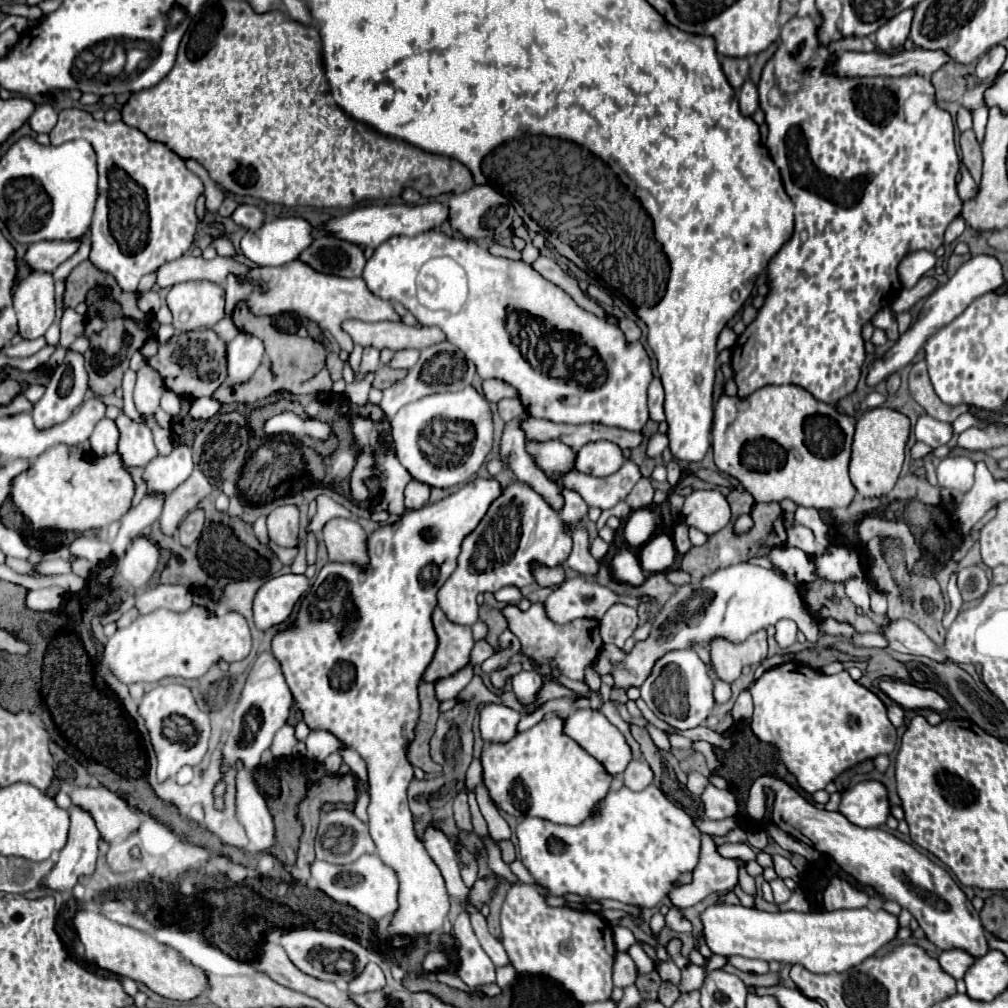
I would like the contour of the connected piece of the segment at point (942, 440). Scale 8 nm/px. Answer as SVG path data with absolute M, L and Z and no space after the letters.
M923 414L917 418L917 422L913 426L913 436L917 440L929 444L931 448L937 448L937 446L947 444L949 438L953 436L953 432L947 422L939 422L939 420L933 420L931 416Z

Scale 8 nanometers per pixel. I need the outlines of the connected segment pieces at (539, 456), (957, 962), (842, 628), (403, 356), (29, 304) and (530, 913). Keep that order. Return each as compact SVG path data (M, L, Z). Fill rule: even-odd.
M549 440L549 442L529 442L527 450L533 454L537 466L547 472L553 480L559 480L559 476L567 470L573 468L575 462L575 450L565 446L559 440Z
M945 950L939 956L939 966L943 968L943 972L947 972L949 976L953 976L955 980L963 978L963 974L967 972L967 968L975 962L973 956L969 956L963 950Z
M831 618L829 620L821 620L819 628L825 630L829 636L845 636L845 638L849 638L851 634L855 634L855 630L849 624L841 624L841 622L835 622Z
M399 350L399 352L395 352L395 356L389 362L389 366L391 368L405 368L405 370L409 370L409 368L415 366L417 360L419 360L419 350Z
M29 274L13 296L13 308L19 320L19 336L35 340L55 322L55 282L51 274Z
M511 884L503 908L501 908L501 944L509 954L511 964L519 974L543 974L569 990L577 1002L601 1002L611 996L613 980L611 968L615 958L615 942L613 942L613 928L607 924L599 914L589 910L575 910L575 908L553 908L547 906L545 896L531 884Z

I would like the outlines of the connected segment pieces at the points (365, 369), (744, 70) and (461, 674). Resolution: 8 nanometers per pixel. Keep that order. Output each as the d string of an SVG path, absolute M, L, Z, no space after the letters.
M365 348L363 360L361 360L361 366L359 366L359 372L355 374L355 382L361 382L369 372L375 372L377 366L379 366L379 350Z
M719 56L719 62L729 84L735 90L739 90L743 82L749 78L749 62L745 58L727 58L727 56Z
M467 666L443 680L437 680L435 682L435 698L441 702L455 698L471 682L471 678L473 678L473 666Z

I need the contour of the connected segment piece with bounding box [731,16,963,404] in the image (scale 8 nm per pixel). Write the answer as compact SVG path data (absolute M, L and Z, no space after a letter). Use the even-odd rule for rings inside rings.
M791 18L783 28L781 28L781 38L779 38L779 48L773 54L773 58L765 64L761 82L759 82L759 100L761 100L761 110L765 112L765 122L769 128L767 136L767 150L771 160L777 164L783 180L783 188L787 196L793 200L795 206L795 230L789 242L783 244L783 248L771 258L767 264L767 284L769 284L769 294L765 298L765 304L759 308L755 320L745 328L745 332L737 338L735 346L731 348L731 364L735 372L735 382L739 388L739 396L745 398L753 394L755 390L769 386L769 384L795 384L805 388L813 398L827 402L827 404L837 404L843 396L851 394L857 386L857 380L861 376L861 366L865 360L865 348L863 348L863 338L861 338L861 326L873 318L875 312L881 308L893 304L897 294L901 292L901 282L897 276L897 266L899 262L915 250L929 250L935 252L943 244L943 232L949 226L951 220L955 220L961 210L963 210L963 200L957 194L957 184L955 176L959 172L959 156L955 150L953 142L953 118L949 112L941 110L935 104L935 90L929 78L923 76L901 76L901 78L835 78L829 74L823 74L823 68L827 60L831 58L829 50L819 44L817 40L817 26L813 18ZM773 88L779 88L783 96L783 106L773 106L769 102L769 92ZM913 92L921 92L931 98L931 106L923 114L923 118L917 124L907 124L903 116L903 98L909 98Z

